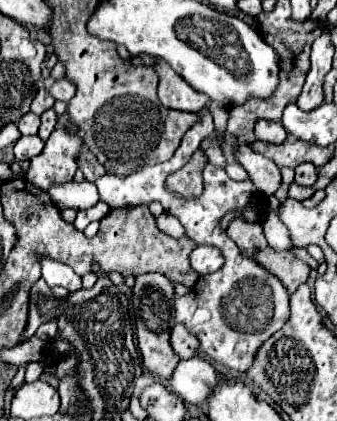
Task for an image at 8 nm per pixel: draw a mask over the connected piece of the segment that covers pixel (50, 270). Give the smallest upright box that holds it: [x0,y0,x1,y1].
[40,256,82,292]

